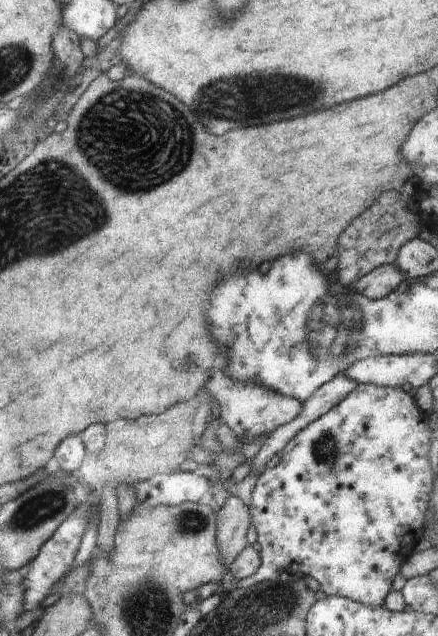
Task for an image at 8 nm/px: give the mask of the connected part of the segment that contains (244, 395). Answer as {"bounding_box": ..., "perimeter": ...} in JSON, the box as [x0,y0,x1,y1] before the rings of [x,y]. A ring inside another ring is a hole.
{"bounding_box":[203,370,304,443],"perimeter":[[[216,370],[211,371],[211,378],[208,379],[203,389],[207,394],[216,398],[214,401],[217,401],[221,407],[223,421],[241,442],[250,443],[253,438],[279,429],[280,426],[292,422],[304,409],[299,400],[281,395],[279,392],[274,392],[253,382],[235,381],[227,374]]]}

